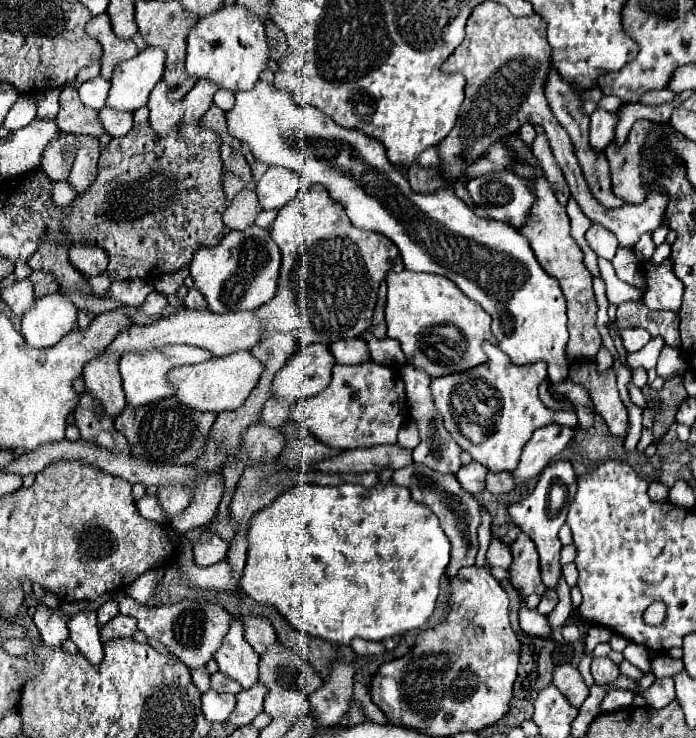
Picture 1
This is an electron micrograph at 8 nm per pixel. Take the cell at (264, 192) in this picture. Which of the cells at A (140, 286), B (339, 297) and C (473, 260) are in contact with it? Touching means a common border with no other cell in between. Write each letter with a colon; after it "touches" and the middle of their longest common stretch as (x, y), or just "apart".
A: apart
B: touches (291, 200)
C: touches (289, 169)

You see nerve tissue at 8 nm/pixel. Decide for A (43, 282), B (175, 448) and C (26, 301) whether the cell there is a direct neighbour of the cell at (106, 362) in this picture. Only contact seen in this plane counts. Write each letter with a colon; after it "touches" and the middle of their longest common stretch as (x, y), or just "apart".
A: apart
B: touches (121, 412)
C: apart

